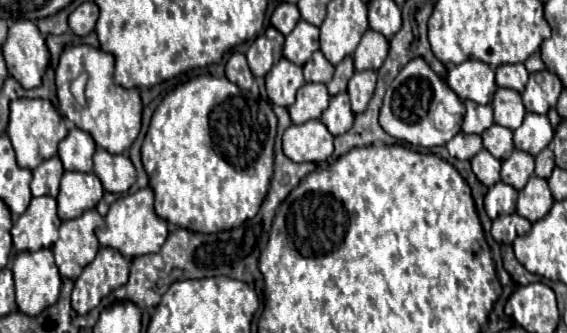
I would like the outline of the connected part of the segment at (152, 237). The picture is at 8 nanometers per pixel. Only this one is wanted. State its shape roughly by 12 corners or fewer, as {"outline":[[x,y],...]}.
{"outline":[[150,187],[116,199],[100,245],[126,259],[156,253],[168,223]]}

